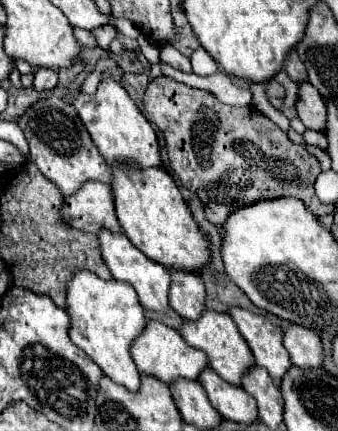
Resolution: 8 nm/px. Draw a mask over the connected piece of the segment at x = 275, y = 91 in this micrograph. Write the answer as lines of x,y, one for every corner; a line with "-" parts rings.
271,79
271,81
265,83
265,91
267,91
267,97
269,97
271,105
277,107
277,109
281,109
283,99
285,99
285,87
281,83
277,83
275,79

